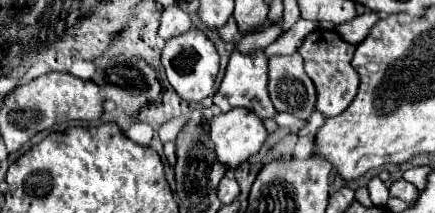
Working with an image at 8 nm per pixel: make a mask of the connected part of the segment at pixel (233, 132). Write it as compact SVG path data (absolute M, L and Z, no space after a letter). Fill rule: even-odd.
M231 109L209 121L217 161L229 169L253 157L267 139L263 121L247 109Z

